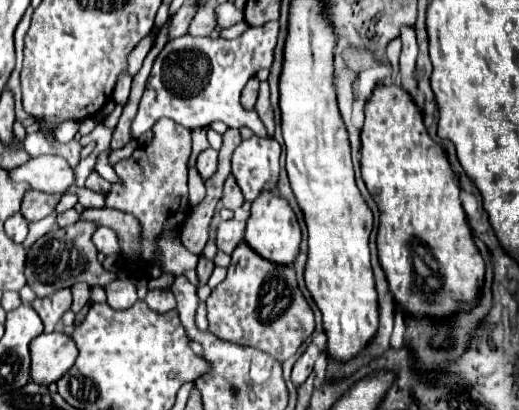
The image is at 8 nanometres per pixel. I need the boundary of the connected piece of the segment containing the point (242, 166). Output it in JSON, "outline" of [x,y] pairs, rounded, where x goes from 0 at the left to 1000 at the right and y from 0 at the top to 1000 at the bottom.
{"outline":[[[480,337],[449,371],[449,429],[468,483],[487,493],[503,468],[522,468],[538,444],[538,376],[534,341]]]}

